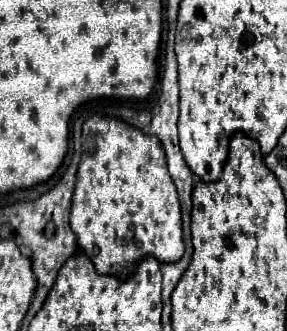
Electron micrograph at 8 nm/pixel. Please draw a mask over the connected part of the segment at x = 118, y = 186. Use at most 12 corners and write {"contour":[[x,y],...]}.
{"contour":[[94,115],[70,227],[96,271],[126,279],[184,255],[154,135]]}

